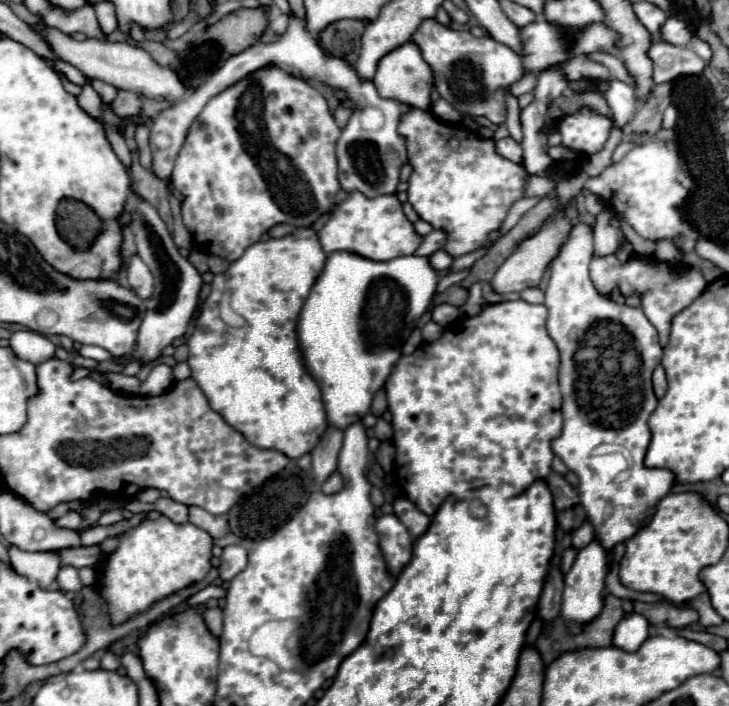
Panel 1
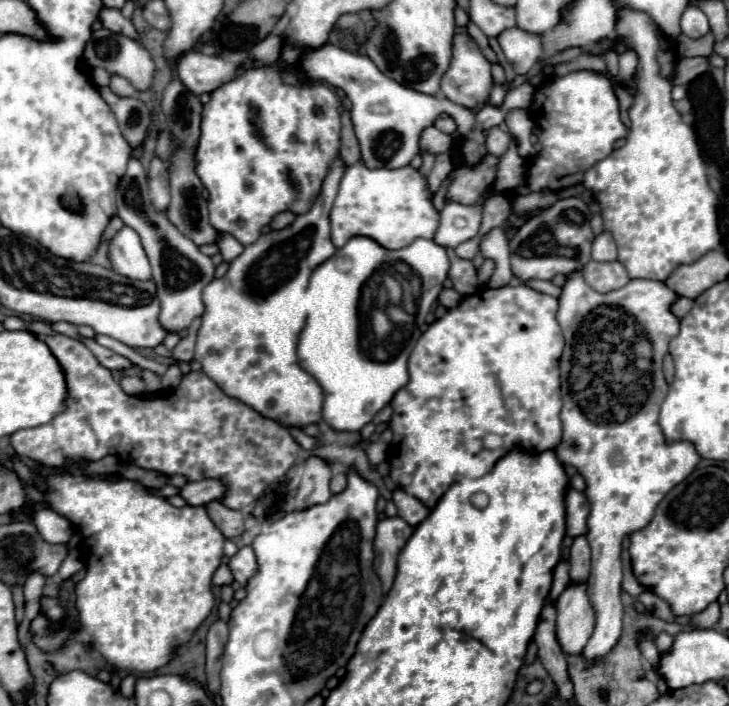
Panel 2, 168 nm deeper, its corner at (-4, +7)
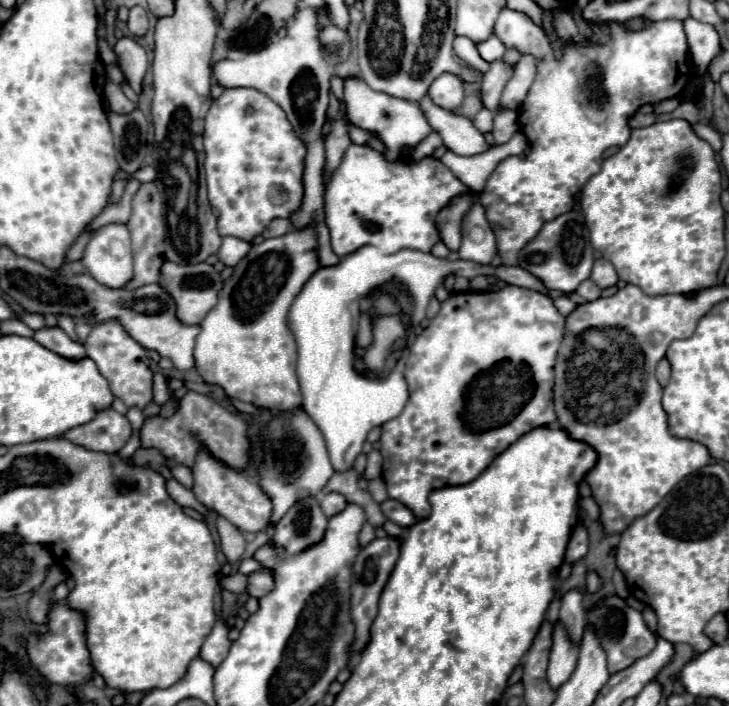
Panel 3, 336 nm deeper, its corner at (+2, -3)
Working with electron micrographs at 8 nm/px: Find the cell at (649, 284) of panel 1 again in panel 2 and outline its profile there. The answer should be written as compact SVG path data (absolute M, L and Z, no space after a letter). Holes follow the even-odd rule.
M678 297L678 301L674 301L674 303L670 305L670 311L672 311L678 319L682 319L682 317L692 309L692 305L694 305L692 299L688 299L688 297Z

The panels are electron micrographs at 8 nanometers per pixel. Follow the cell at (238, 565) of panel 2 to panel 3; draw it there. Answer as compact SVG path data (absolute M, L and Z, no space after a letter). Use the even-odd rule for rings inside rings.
M252 573L248 575L248 593L252 597L264 597L266 593L270 593L274 589L274 579L272 575L266 575L266 573Z

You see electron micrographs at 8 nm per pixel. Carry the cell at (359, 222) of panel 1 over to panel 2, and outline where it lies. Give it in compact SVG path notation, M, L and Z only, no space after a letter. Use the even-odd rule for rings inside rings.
M360 161L346 169L334 207L330 211L332 241L344 247L350 237L364 235L374 239L386 249L402 249L414 239L432 239L438 229L438 213L428 199L426 179L412 169L366 169Z

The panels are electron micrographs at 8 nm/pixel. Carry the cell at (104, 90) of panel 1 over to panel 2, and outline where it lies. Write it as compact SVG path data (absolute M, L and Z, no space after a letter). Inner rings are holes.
M114 75L110 79L110 89L120 97L134 97L136 95L136 89L124 77L118 77L118 75Z

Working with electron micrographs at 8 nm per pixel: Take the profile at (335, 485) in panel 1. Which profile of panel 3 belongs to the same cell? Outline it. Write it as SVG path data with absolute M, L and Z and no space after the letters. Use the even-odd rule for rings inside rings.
M328 493L328 495L322 495L320 497L320 509L322 513L330 519L334 517L336 513L344 511L344 507L348 505L348 501L342 497L342 495L336 495L336 493Z

